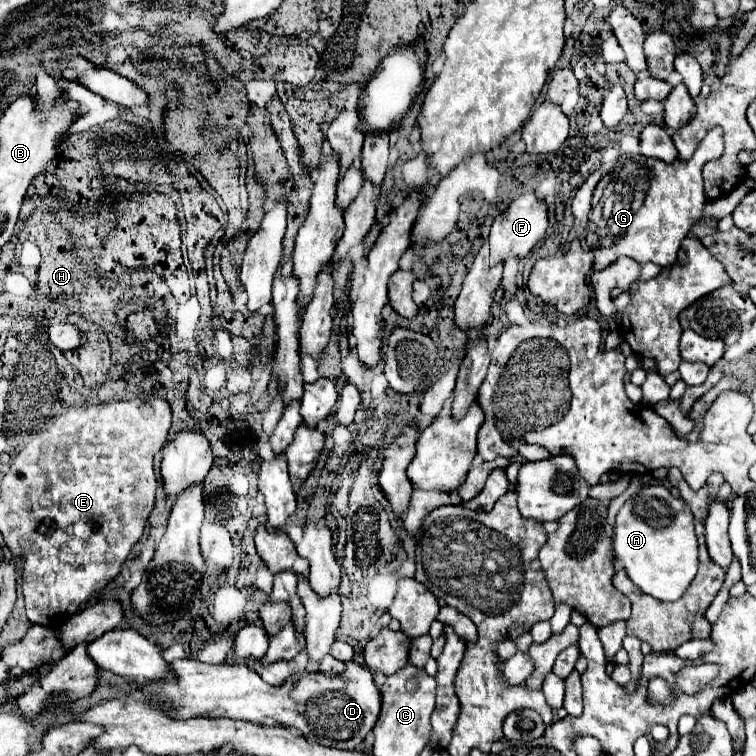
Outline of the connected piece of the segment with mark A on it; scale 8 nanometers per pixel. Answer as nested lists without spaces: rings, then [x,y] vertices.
[[[645,485],[637,495],[625,501],[617,513],[613,547],[631,581],[643,593],[659,601],[679,599],[697,573],[699,561],[693,513],[689,505],[673,497],[665,485]]]

